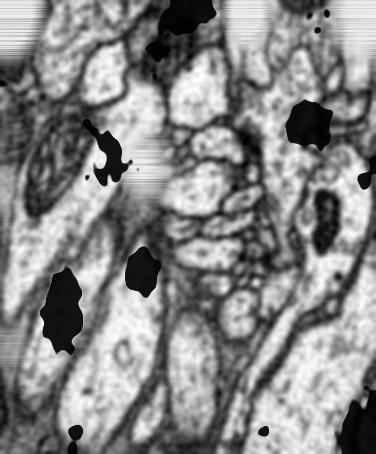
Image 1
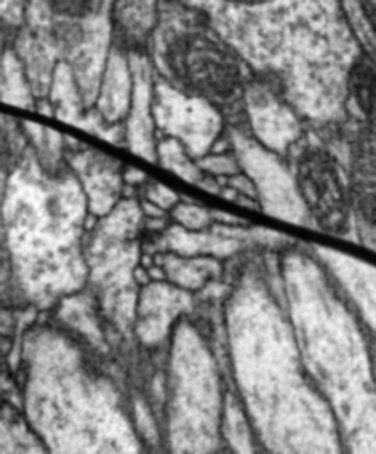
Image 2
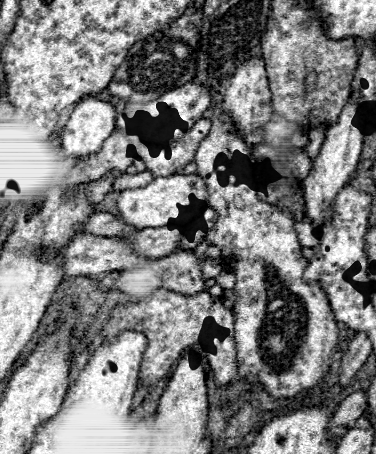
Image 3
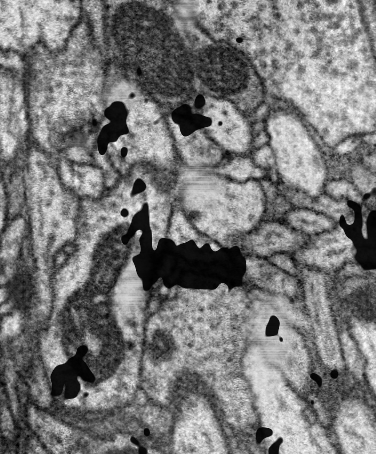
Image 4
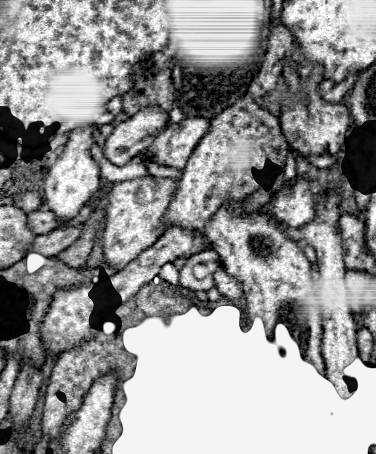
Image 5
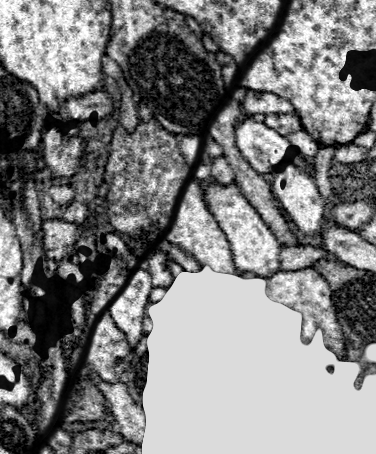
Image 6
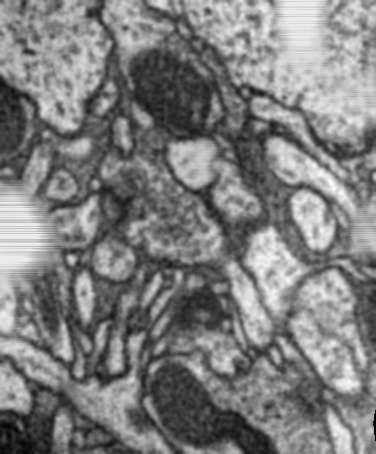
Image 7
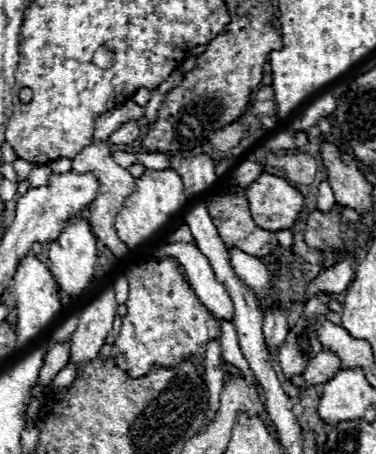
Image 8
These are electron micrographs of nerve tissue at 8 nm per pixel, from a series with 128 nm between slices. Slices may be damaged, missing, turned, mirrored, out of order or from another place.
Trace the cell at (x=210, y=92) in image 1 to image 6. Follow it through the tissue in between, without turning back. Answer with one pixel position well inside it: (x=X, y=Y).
(x=265, y=148)

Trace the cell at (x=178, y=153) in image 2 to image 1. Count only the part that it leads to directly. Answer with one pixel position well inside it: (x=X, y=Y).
(x=217, y=142)

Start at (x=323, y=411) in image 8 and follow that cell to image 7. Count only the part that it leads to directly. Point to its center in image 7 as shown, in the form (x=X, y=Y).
(x=0, y=390)

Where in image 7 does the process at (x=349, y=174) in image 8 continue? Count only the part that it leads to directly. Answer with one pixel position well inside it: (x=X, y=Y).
(x=40, y=165)

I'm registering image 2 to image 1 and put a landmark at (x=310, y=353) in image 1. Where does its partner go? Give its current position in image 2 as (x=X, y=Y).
(x=68, y=345)

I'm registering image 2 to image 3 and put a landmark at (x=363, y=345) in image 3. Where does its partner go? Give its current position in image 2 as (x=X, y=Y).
(x=15, y=339)

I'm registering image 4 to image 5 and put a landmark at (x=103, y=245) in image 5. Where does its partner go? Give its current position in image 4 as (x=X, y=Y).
(x=272, y=245)

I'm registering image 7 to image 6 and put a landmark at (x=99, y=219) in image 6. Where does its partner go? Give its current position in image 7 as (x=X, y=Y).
(x=88, y=213)

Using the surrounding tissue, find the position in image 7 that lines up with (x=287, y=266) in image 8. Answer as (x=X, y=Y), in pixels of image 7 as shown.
(x=77, y=281)

